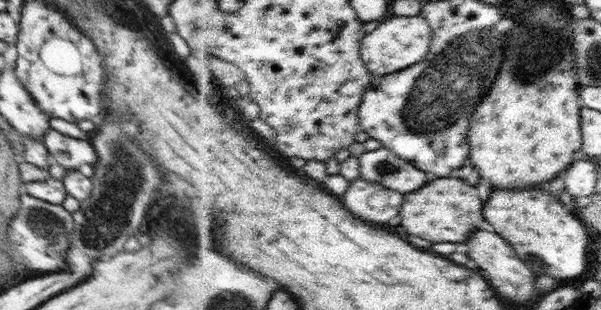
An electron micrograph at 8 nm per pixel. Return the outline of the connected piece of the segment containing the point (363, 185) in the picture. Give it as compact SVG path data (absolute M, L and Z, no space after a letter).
M364 177L353 181L344 200L354 215L371 223L388 223L404 207L404 193Z

